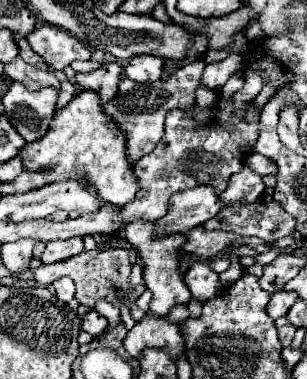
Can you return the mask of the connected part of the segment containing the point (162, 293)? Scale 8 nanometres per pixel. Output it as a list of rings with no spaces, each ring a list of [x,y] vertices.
[[[140,222],[140,224],[132,224],[126,230],[126,240],[136,248],[138,256],[144,260],[144,284],[146,288],[152,292],[152,302],[148,308],[150,316],[160,316],[164,318],[172,306],[178,304],[188,304],[190,302],[190,290],[184,284],[180,270],[178,270],[178,258],[180,258],[180,246],[184,244],[184,236],[176,234],[176,236],[152,236],[152,228],[156,224],[152,222]]]

